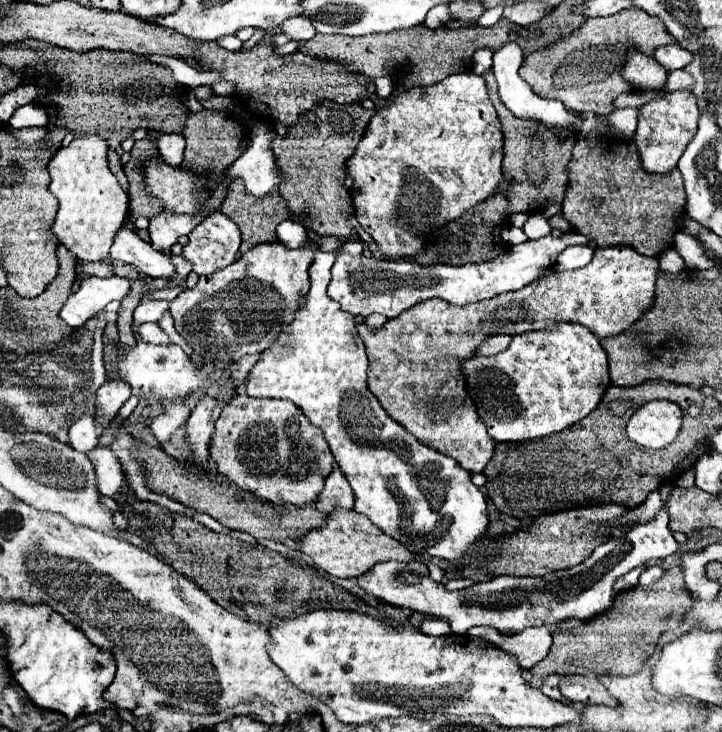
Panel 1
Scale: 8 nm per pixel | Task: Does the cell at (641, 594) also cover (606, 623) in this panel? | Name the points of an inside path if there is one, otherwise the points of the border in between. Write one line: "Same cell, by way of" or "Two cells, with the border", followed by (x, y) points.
Same cell, by way of (625, 612)

